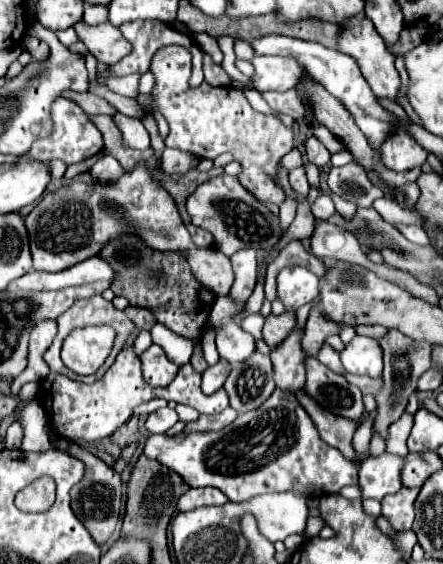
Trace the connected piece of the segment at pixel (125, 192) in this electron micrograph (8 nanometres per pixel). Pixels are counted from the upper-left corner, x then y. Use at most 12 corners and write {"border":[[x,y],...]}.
{"border":[[144,163],[112,187],[72,181],[26,215],[36,271],[64,271],[108,239],[186,249],[216,295],[230,259],[192,243]]}

